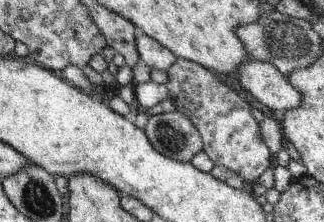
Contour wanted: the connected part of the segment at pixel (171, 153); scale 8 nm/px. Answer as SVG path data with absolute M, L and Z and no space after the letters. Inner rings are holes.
M178 110L151 115L144 132L158 153L175 160L189 162L203 148L195 124Z

